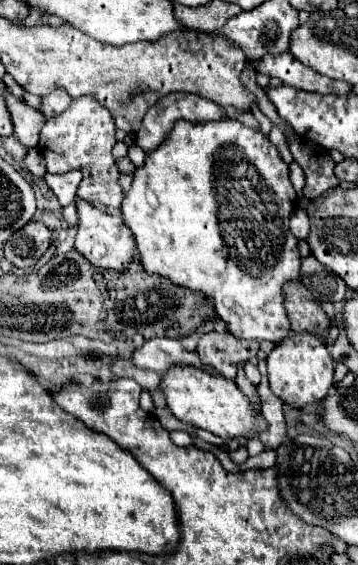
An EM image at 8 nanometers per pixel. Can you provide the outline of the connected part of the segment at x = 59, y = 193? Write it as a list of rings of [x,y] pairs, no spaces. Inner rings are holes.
[[[73,170],[73,172],[65,172],[65,174],[45,174],[45,182],[49,186],[49,190],[53,190],[53,194],[57,196],[61,206],[67,206],[73,202],[77,186],[81,182],[81,172]]]

